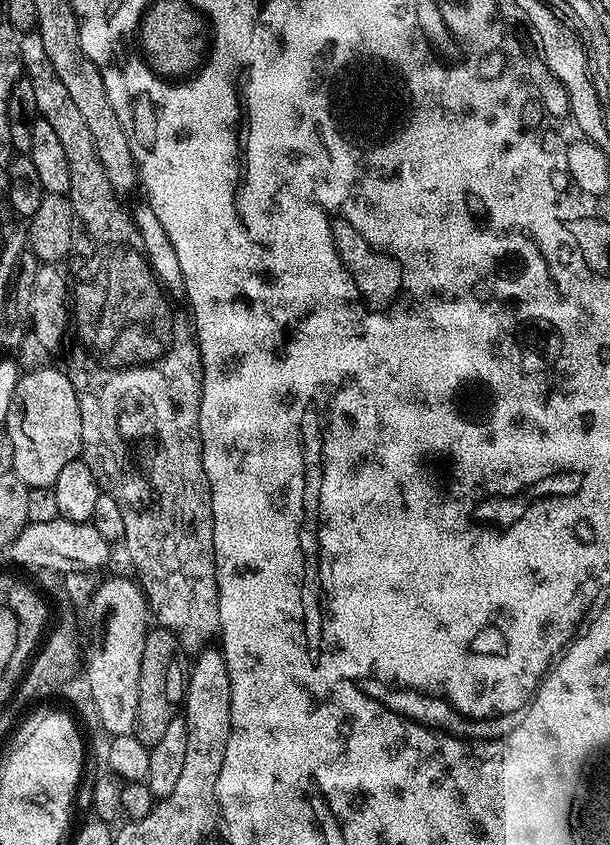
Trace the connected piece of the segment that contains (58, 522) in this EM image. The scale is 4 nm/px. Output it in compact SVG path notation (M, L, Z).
M57 518L50 522L38 522L28 524L14 538L12 545L8 547L7 555L12 556L16 564L24 568L61 568L61 573L84 572L94 573L95 568L100 568L108 560L108 548L110 541L102 538L98 530L94 530L92 523L70 522L63 518Z

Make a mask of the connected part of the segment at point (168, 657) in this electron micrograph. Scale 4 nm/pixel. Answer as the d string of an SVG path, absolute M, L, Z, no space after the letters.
M159 626L148 631L146 646L142 646L142 674L138 678L138 718L134 729L134 734L138 738L138 742L142 742L142 746L154 747L162 739L165 730L170 726L170 722L174 722L174 718L181 715L186 695L186 664L184 668L180 659L182 659L180 643L178 638L174 638L172 632Z

